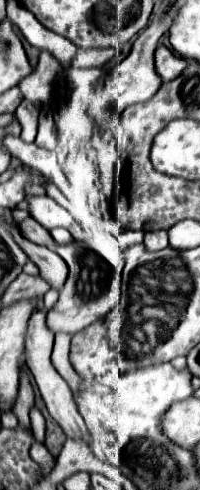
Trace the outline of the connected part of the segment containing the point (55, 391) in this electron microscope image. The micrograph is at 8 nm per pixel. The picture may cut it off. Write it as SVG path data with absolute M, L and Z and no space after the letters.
M34 311L34 315L30 317L30 323L28 323L28 333L26 333L26 351L24 351L26 365L36 379L36 385L38 385L40 395L42 395L46 407L48 407L48 413L58 421L58 425L64 429L64 433L68 437L86 437L86 427L84 427L84 421L78 413L78 407L74 403L72 391L50 361L52 343L54 343L54 333L50 333L50 329L46 325L46 315L42 311Z

